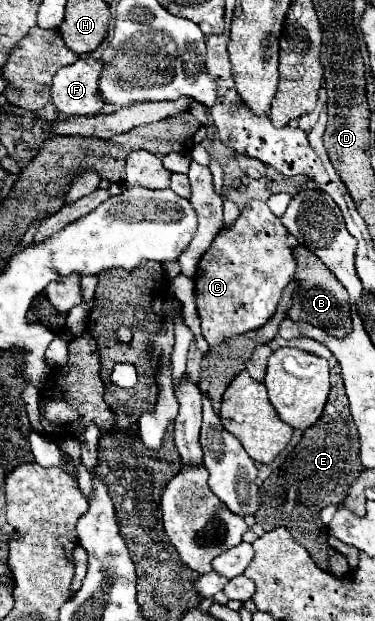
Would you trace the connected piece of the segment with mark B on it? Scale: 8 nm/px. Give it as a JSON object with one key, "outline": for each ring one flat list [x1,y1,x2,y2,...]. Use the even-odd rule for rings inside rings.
{"outline":[[296,247,294,257,298,261,296,279,300,283,294,305,288,311,288,317,294,321,306,321,310,325,320,327,332,337,346,337,352,333,352,317,350,317,350,295,344,289,344,285,332,275,332,271,306,247]]}

